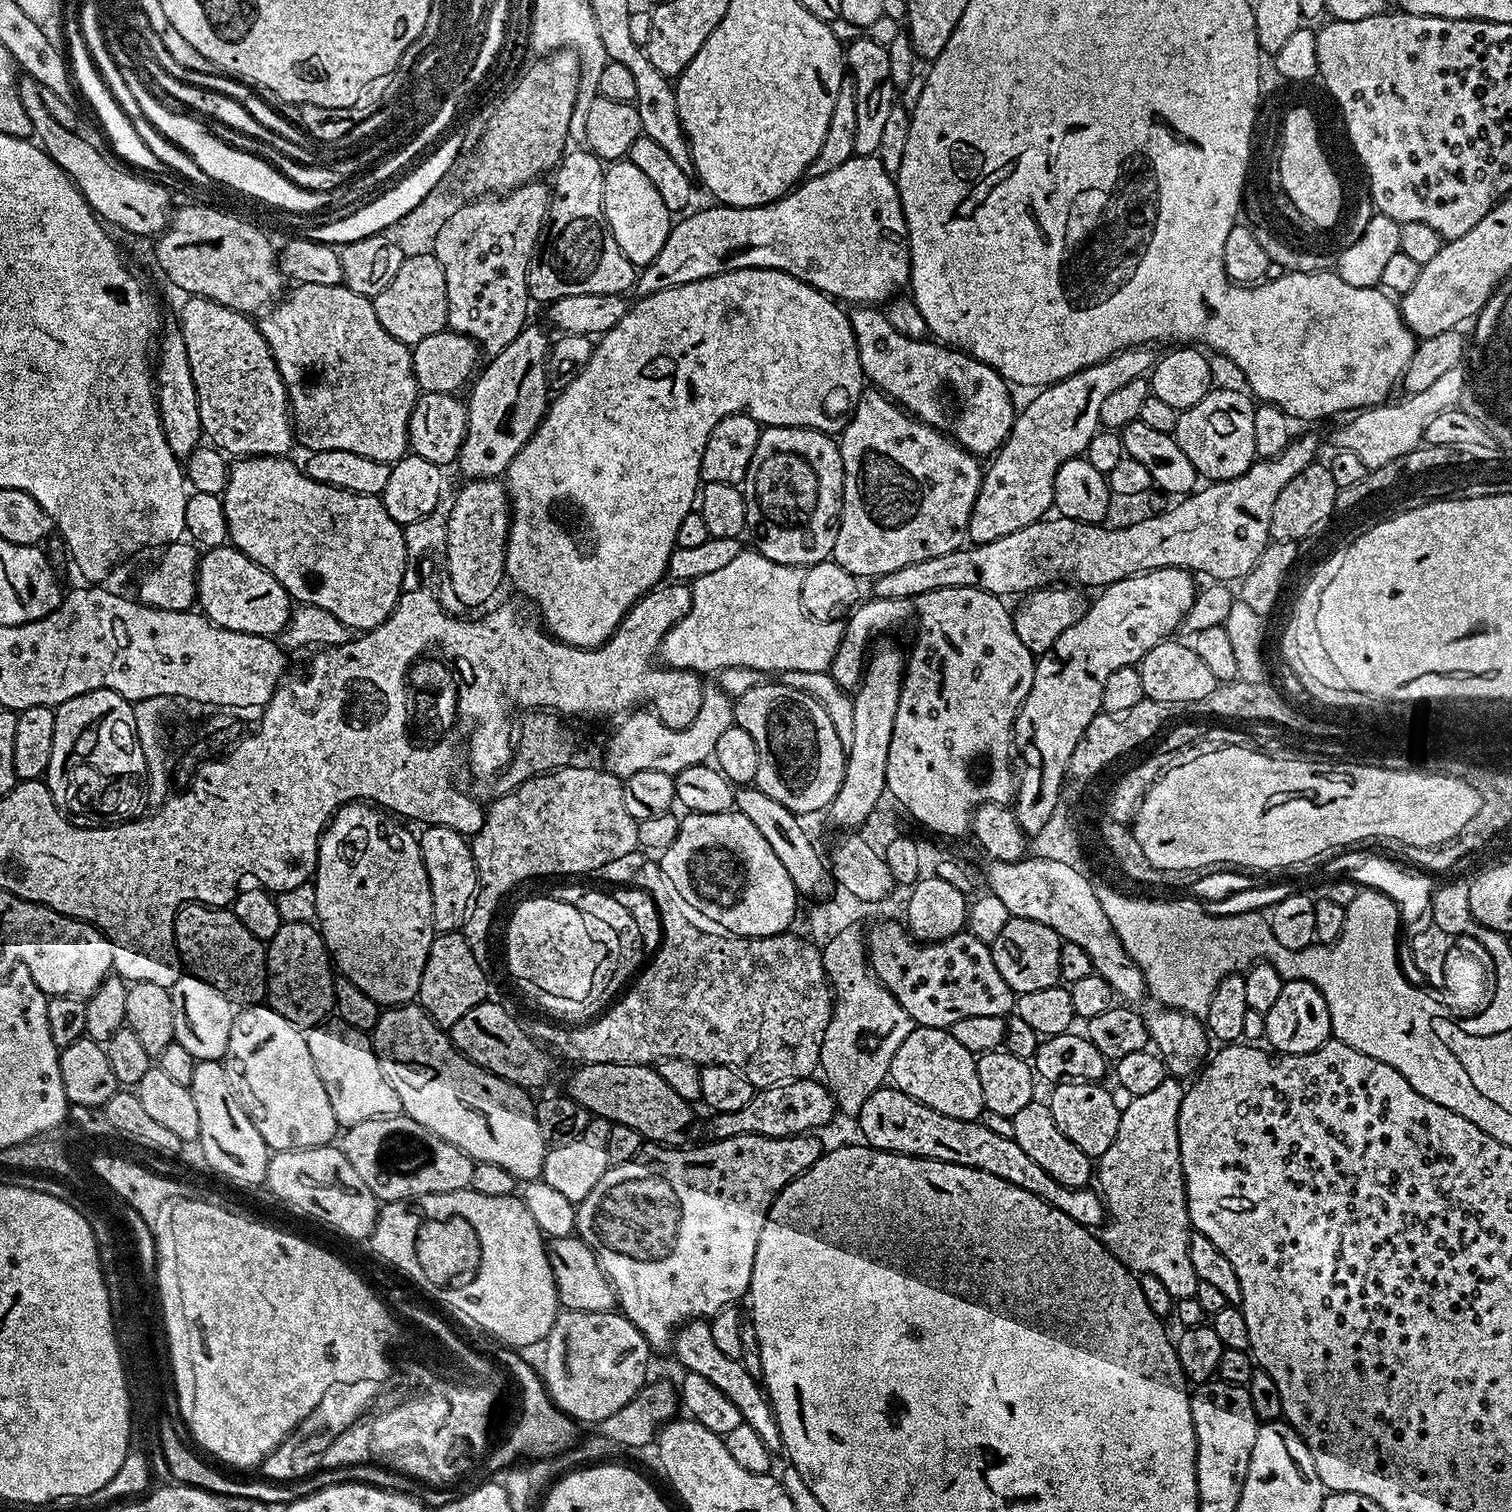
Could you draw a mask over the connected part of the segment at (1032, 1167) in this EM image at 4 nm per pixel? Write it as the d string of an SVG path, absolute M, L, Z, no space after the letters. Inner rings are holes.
M885 1086L874 1090L870 1098L866 1098L858 1117L863 1143L870 1148L883 1152L897 1152L903 1156L921 1156L927 1160L941 1160L958 1166L970 1166L974 1170L982 1170L986 1174L994 1174L994 1178L1002 1178L1014 1186L1022 1186L1022 1190L1030 1190L1042 1202L1062 1210L1074 1222L1084 1228L1099 1229L1106 1220L1104 1197L1095 1187L1067 1188L1062 1182L1054 1182L1034 1158L1030 1158L1014 1142L1012 1138L1002 1138L994 1134L994 1130L986 1130L979 1120L963 1120L950 1118L946 1114L938 1114L938 1110L930 1110L930 1106L922 1106L914 1098L902 1094L894 1086Z

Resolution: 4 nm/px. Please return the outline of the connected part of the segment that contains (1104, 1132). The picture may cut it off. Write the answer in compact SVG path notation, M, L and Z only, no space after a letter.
M1071 1080L1068 1084L1058 1084L1051 1089L1052 1097L1047 1097L1046 1103L1050 1114L1054 1114L1054 1123L1058 1125L1058 1130L1078 1146L1087 1156L1099 1158L1110 1150L1110 1142L1114 1142L1114 1134L1118 1134L1118 1122L1120 1121L1121 1105L1116 1104L1116 1100L1104 1089L1105 1085L1100 1082L1090 1080Z

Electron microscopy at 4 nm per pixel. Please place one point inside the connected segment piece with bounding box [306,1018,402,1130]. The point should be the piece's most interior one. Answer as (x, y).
(343, 1055)

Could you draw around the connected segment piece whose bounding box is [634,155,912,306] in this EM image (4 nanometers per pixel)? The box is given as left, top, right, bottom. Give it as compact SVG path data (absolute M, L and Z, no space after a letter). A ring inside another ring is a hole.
M854 155L846 162L842 162L842 166L838 166L838 170L830 170L830 174L822 174L821 176L808 176L803 182L785 192L784 195L778 197L776 200L771 200L769 204L763 204L757 208L715 206L716 208L704 208L701 212L696 212L697 210L689 211L687 215L677 219L673 223L670 234L662 246L662 250L658 250L658 258L654 258L654 262L643 265L642 271L636 277L634 285L635 295L637 297L649 296L658 290L670 290L678 286L686 286L686 282L698 282L711 276L720 276L723 272L733 272L734 270L742 270L743 268L773 268L774 270L782 270L786 274L790 274L794 278L798 278L802 282L814 286L819 292L825 292L833 300L843 302L845 305L883 305L883 300L888 300L891 296L898 295L903 288L905 291L909 287L912 274L912 259L908 253L908 227L906 226L906 218L902 210L900 195L896 189L896 181L890 168L887 168L880 159L879 155Z

